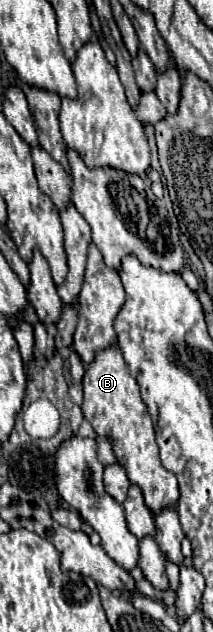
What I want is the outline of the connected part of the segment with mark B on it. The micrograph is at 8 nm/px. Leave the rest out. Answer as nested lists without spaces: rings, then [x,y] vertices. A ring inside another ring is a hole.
[[[116,346],[98,352],[96,360],[86,366],[84,374],[84,418],[94,426],[98,436],[104,436],[112,442],[116,462],[124,466],[128,480],[140,486],[144,494],[144,502],[152,516],[158,516],[164,508],[174,508],[178,502],[178,482],[172,472],[168,472],[158,454],[156,430],[152,418],[146,410],[146,404],[140,398],[140,388],[132,378],[120,350]]]

